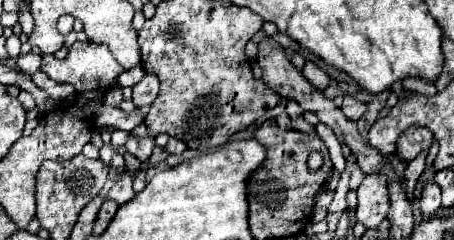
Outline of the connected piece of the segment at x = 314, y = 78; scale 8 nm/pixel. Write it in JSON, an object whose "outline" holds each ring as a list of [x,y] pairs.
{"outline":[[[308,60],[306,62],[306,66],[304,66],[304,70],[302,70],[302,74],[318,88],[318,90],[324,90],[326,86],[328,86],[328,74],[318,66],[318,64],[314,64],[312,60]]]}

